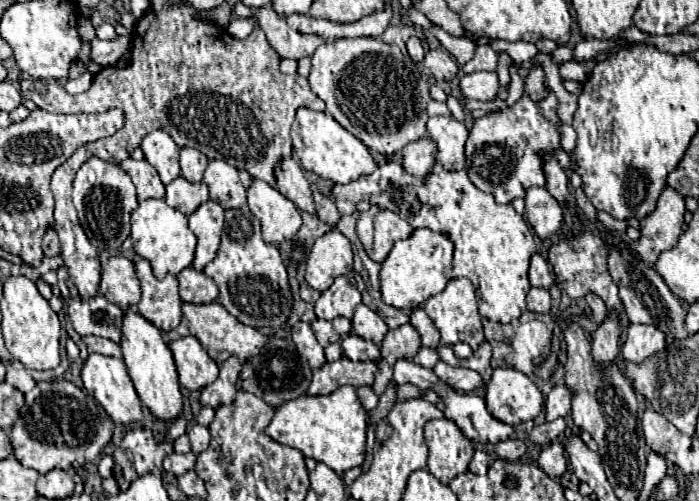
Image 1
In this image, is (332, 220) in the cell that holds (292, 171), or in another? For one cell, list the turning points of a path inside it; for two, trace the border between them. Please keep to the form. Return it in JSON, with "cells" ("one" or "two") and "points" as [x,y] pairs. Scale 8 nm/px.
{"cells":"two","points":[[311,184],[311,190],[313,191],[313,200],[316,204],[317,216]]}

